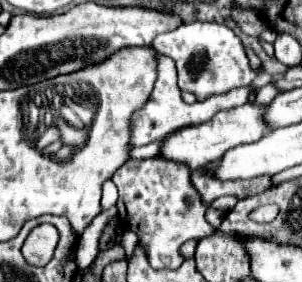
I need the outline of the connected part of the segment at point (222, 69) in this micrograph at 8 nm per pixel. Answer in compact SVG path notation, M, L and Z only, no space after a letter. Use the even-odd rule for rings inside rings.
M217 22L183 24L173 32L159 34L153 40L153 48L159 54L165 54L175 60L179 88L185 92L193 92L197 100L205 100L213 94L225 94L233 88L249 86L251 80L257 76L257 72L249 66L243 42L235 36L231 28Z

